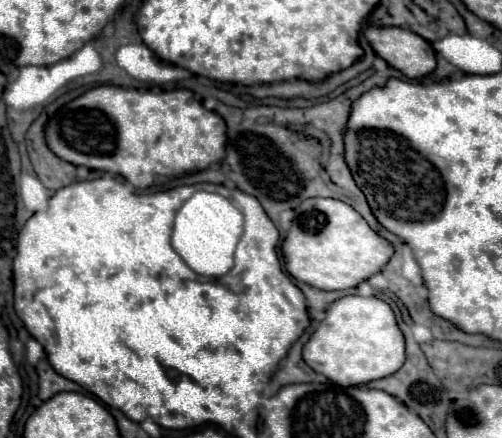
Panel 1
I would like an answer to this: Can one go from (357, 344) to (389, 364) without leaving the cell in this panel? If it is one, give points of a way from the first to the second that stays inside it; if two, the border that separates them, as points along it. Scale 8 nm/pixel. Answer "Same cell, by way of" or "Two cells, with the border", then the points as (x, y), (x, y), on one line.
Same cell, by way of (374, 354)

